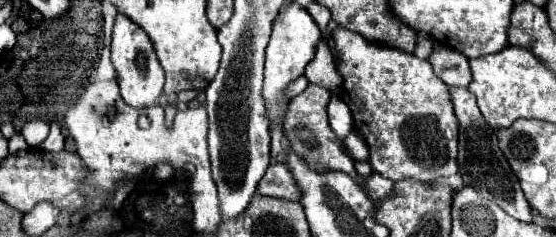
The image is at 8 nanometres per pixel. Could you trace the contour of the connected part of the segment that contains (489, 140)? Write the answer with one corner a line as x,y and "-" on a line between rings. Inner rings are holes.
451,87
451,103
455,107
455,115
459,121
459,173
465,181
467,187
473,187
477,193
481,193
481,197
495,201
505,213
509,213
511,217
519,219
519,221
531,221
531,205
527,203
521,187
519,187
519,179
515,177
513,169
509,167
505,155
499,149
497,143
497,135
493,131
493,127
489,127
475,103
473,93
469,93
467,87

